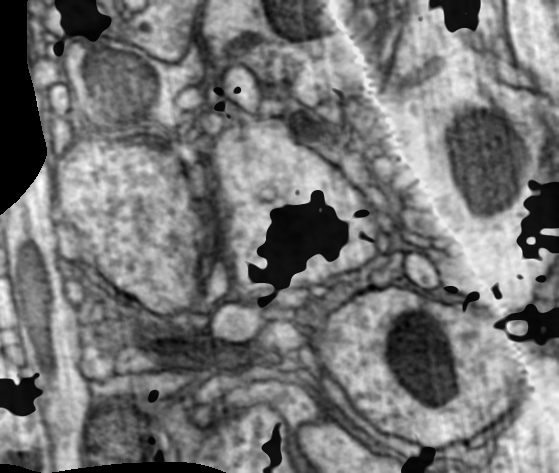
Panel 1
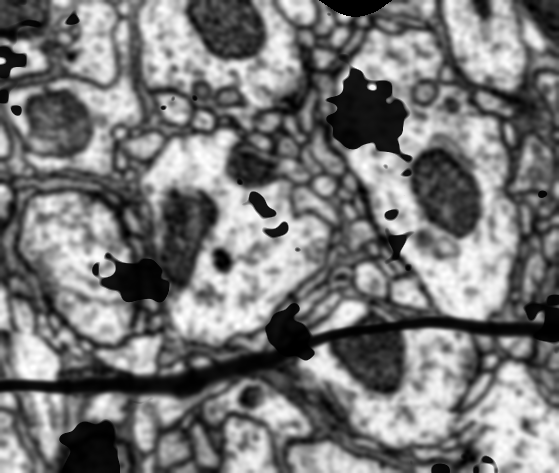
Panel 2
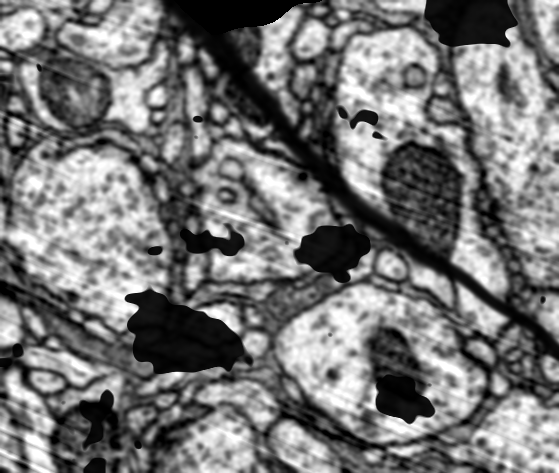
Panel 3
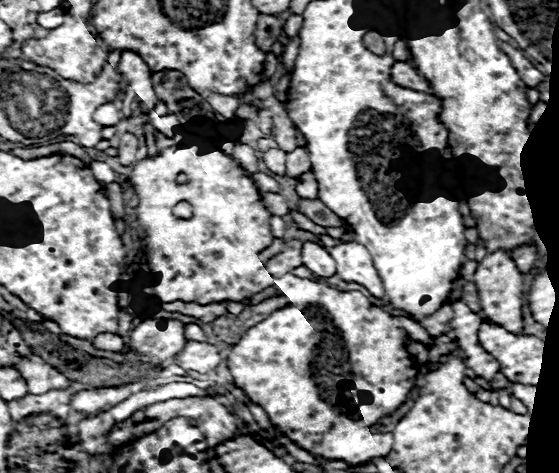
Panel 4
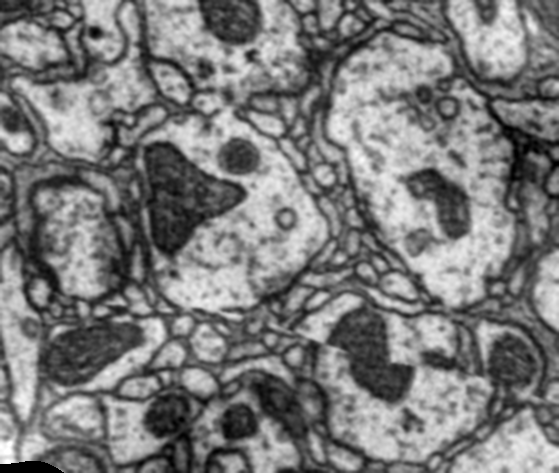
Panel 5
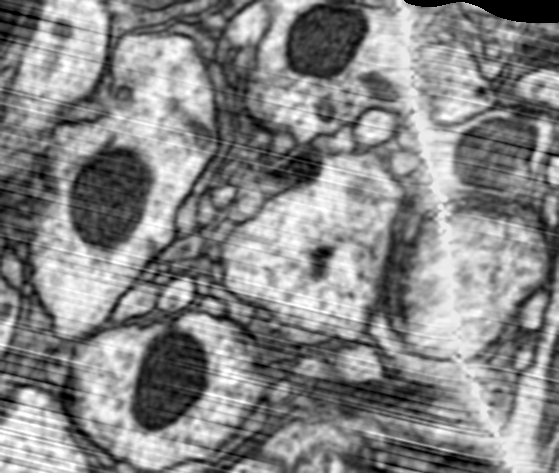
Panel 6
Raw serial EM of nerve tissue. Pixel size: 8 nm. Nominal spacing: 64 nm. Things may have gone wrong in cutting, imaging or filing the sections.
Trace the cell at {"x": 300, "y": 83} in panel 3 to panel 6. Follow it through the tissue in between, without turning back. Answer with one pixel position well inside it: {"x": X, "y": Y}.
{"x": 243, "y": 62}

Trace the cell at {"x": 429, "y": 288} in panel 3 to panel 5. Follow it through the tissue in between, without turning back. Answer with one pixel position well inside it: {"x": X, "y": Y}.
{"x": 397, "y": 284}

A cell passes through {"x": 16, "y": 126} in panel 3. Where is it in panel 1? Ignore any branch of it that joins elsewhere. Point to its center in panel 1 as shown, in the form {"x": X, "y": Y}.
{"x": 63, "y": 134}

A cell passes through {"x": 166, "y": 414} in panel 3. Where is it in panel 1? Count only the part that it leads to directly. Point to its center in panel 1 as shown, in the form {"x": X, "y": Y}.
{"x": 203, "y": 417}

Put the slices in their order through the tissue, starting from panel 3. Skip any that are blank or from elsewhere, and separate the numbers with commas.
3, 4, 1, 6, 2, 5

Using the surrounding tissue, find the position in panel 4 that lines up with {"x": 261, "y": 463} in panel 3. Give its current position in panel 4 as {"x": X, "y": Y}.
{"x": 212, "y": 472}

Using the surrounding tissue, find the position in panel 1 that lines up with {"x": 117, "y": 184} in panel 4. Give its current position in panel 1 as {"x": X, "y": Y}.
{"x": 202, "y": 165}

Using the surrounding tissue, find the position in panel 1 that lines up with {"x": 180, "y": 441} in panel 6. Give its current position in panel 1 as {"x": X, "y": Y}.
{"x": 405, "y": 416}

